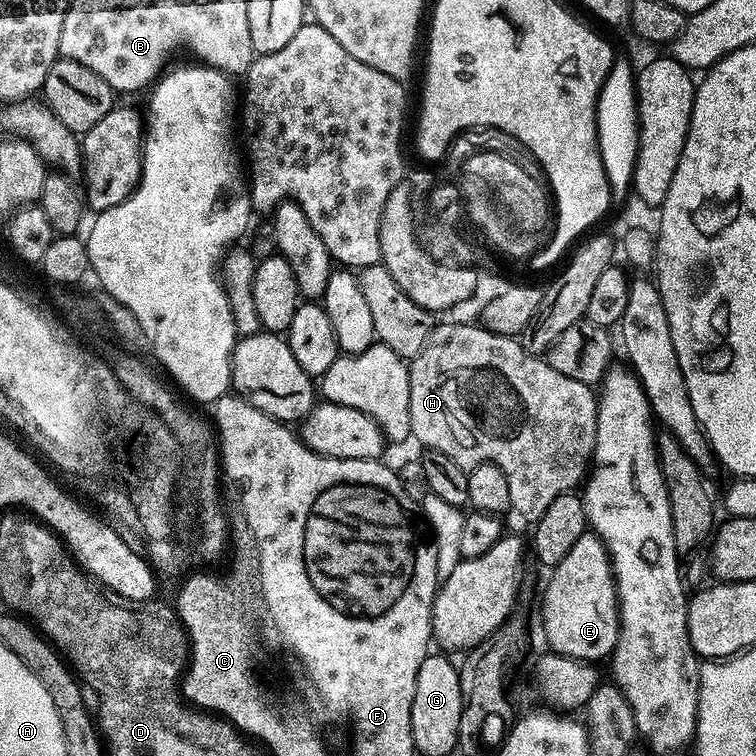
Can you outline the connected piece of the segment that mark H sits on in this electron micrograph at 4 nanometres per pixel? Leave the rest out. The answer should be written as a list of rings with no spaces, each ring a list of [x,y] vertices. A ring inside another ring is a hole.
[[[437,323],[432,329],[432,337],[428,340],[428,345],[424,347],[417,356],[411,357],[408,364],[410,374],[410,426],[412,436],[420,439],[424,443],[425,449],[434,448],[442,450],[458,466],[465,470],[477,468],[480,464],[497,464],[506,474],[506,482],[510,485],[511,511],[517,512],[524,520],[535,522],[542,518],[546,512],[546,506],[558,498],[558,494],[564,494],[581,487],[582,481],[587,477],[592,463],[592,451],[596,445],[596,401],[597,393],[591,387],[578,378],[570,378],[566,374],[558,374],[554,366],[550,366],[547,359],[539,355],[533,355],[523,347],[521,341],[513,336],[502,336],[491,332],[488,328],[475,324],[440,324]]]

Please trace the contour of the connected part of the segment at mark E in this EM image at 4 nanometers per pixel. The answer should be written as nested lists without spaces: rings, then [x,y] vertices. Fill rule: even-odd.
[[[585,530],[551,572],[540,604],[547,647],[575,660],[600,662],[603,656],[611,657],[620,633],[620,600],[616,597],[616,576],[608,557],[608,545],[595,532]]]

